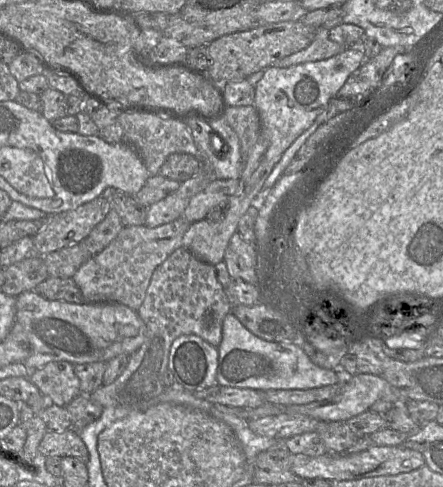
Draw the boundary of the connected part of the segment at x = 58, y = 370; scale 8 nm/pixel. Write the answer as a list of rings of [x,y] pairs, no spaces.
[[[68,361],[49,362],[30,371],[29,379],[49,403],[58,406],[65,407],[81,394],[74,364]]]

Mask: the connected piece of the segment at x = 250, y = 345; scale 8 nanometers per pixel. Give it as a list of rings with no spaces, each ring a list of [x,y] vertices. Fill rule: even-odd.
[[[232,313],[223,320],[222,341],[218,347],[217,381],[219,385],[257,390],[311,389],[341,381],[340,370],[314,364],[304,350],[291,342],[271,342],[251,333]]]

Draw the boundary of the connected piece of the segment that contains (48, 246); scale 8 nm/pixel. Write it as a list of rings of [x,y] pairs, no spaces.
[[[100,196],[74,210],[48,216],[33,237],[32,254],[45,256],[81,242],[104,220],[110,208],[110,202]]]

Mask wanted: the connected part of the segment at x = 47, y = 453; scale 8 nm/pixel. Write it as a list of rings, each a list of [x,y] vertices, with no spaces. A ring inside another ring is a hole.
[[[73,429],[65,431],[48,430],[38,446],[38,452],[43,457],[75,457],[83,463],[89,460],[86,445]]]

